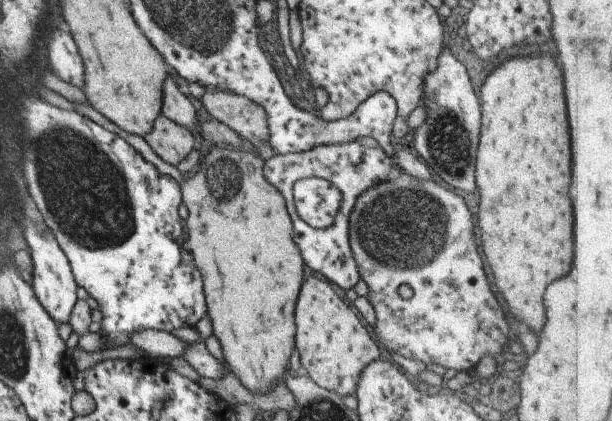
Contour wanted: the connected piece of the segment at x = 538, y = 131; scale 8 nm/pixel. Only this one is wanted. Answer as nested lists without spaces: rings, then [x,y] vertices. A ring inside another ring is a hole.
[[[550,54],[515,56],[492,68],[481,86],[482,126],[478,160],[476,160],[476,184],[480,194],[480,238],[486,260],[492,268],[496,288],[504,296],[506,304],[518,320],[524,320],[532,330],[540,330],[546,322],[542,304],[544,290],[550,282],[570,272],[572,240],[570,222],[570,128],[566,118],[562,70]]]

